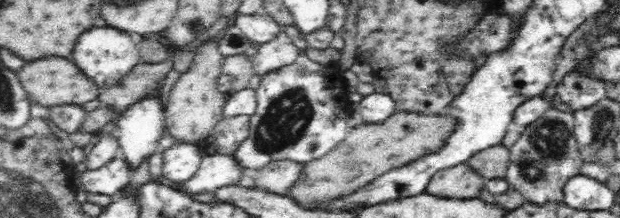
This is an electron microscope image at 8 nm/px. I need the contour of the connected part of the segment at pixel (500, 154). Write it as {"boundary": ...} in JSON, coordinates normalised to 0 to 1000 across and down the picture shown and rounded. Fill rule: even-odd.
{"boundary":[[[803,661],[769,702],[750,748],[761,761],[784,821],[815,821],[823,734],[823,688]]]}

